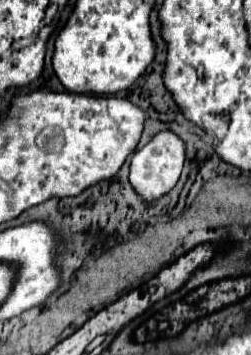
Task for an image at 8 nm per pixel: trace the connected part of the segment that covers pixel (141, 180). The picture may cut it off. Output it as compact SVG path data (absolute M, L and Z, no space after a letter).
M164 129L160 133L156 133L148 145L144 145L142 149L138 149L132 155L132 165L130 165L130 183L132 187L144 197L144 199L158 199L160 195L168 193L184 167L186 161L186 143L170 129Z

